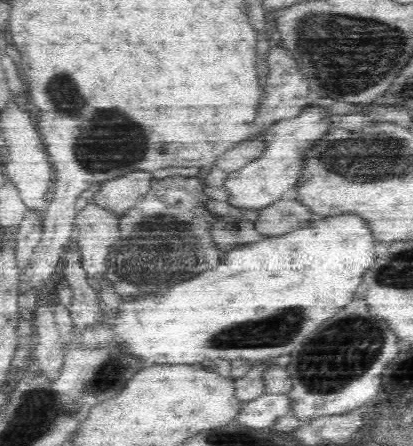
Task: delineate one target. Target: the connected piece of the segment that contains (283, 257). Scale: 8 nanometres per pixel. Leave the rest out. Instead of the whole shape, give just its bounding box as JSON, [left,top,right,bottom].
[59,215,375,365]

